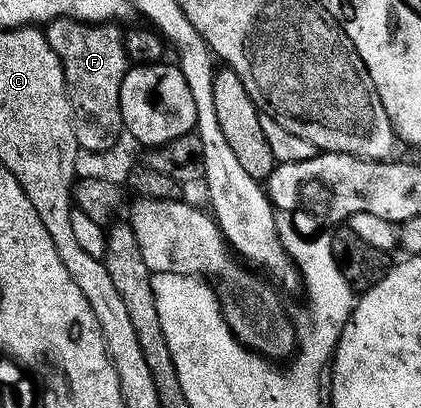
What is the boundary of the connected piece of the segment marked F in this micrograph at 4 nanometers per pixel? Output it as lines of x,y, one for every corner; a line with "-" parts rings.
67,16
54,18
44,26
48,44
62,65
76,140
84,149
111,148
124,129
120,112
120,84
128,69
128,59
123,27
114,25
118,24
80,22

